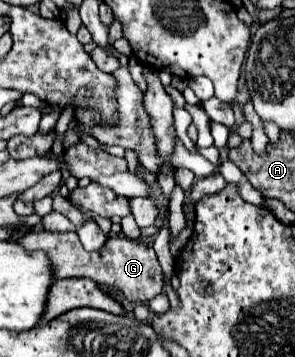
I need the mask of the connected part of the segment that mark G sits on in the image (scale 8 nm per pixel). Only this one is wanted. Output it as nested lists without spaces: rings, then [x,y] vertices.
[[[29,231],[19,239],[25,249],[41,249],[49,255],[55,277],[91,277],[97,283],[107,283],[125,293],[131,301],[151,301],[163,291],[163,271],[155,257],[153,245],[147,239],[127,239],[127,237],[109,237],[99,251],[85,251],[77,233],[51,233],[51,231]]]

